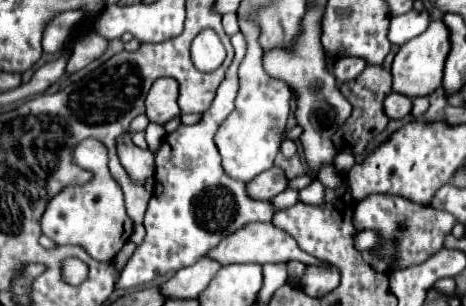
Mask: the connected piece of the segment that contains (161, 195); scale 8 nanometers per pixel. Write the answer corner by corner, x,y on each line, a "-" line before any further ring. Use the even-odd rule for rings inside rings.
238,32
232,36
232,46
234,46
234,62
226,72
226,78
222,80
218,94
212,102
212,106
204,112
202,120
194,126
186,126
180,124
176,132
168,134
160,148
154,152
156,158
156,172
154,172
154,194
148,202
148,210
144,216
144,228
146,228
146,236
142,240
142,244
134,250
132,258
128,260
128,264
124,266
116,286
118,288
134,288
134,286
142,286
146,282
150,282
156,276
162,276
166,272
176,272
180,268
192,266
194,262
198,262
210,248
214,248
224,236
236,232
238,228
242,228
244,224
250,222
270,222
274,216
274,208
268,202
256,202
250,200
244,192
244,184
240,184
238,180
232,180
224,174
222,164
220,164
220,154
218,148
214,144
214,134
218,130
218,126
222,124
222,120
232,112
234,108
234,98
238,94
240,82
238,82
238,66
246,54
246,40
244,34

